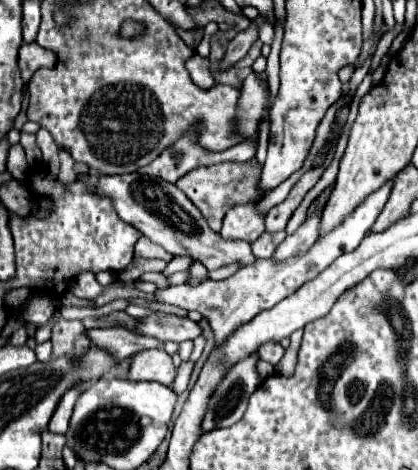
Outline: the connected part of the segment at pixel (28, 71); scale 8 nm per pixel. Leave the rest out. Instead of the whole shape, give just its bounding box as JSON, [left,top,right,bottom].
[19,42,55,84]

